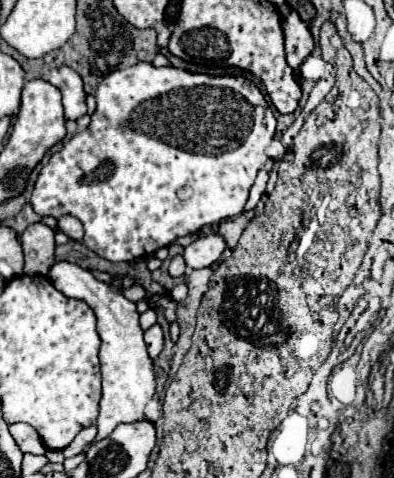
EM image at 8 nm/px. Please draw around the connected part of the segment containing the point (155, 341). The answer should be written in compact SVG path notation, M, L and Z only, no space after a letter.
M158 323L152 325L152 327L144 333L144 341L146 341L146 345L148 345L150 357L156 359L158 353L162 351L162 347L164 347L164 335L162 335L162 329L160 329Z

